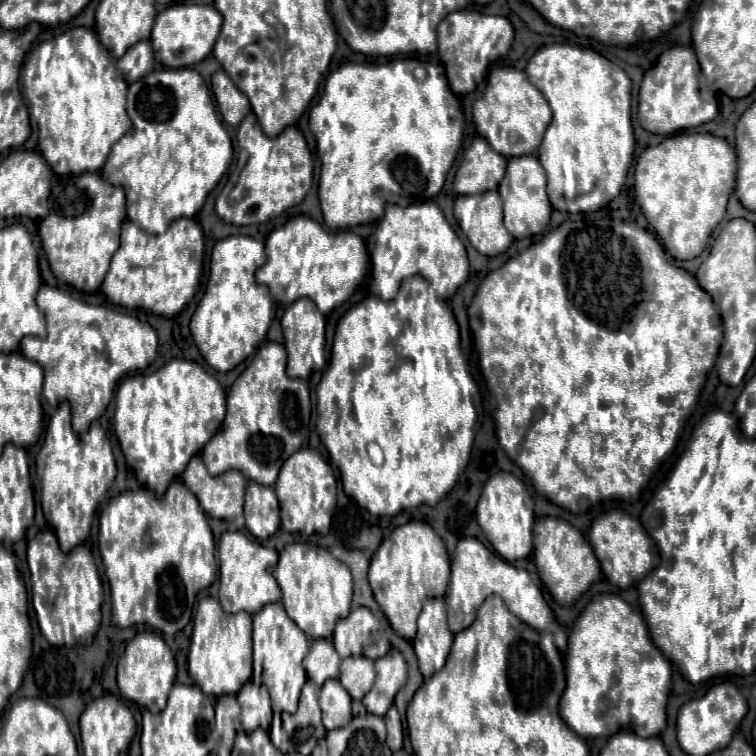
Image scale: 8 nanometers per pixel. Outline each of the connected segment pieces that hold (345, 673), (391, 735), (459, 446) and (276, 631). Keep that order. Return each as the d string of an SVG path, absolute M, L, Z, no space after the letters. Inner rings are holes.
M349 656L341 662L339 682L349 692L353 700L361 700L375 680L373 660L365 660L365 656Z
M395 706L389 708L389 712L385 714L385 724L387 724L387 744L393 752L401 750L403 746L403 726L401 726L401 718Z
M372 272L371 275L370 293L367 296L369 298L365 298L355 308L351 308L337 324L335 338L333 338L333 348L331 348L329 368L325 370L325 374L323 374L323 378L321 378L319 386L317 386L317 392L315 392L317 394L317 412L319 412L317 434L319 434L321 442L327 448L331 463L339 470L345 494L349 498L353 498L361 508L365 508L373 516L395 516L405 508L415 508L415 506L421 506L421 504L435 506L459 482L459 476L467 468L473 446L473 426L475 426L477 420L474 397L480 397L480 394L461 349L459 324L455 316L453 316L453 310L449 308L449 304L445 300L441 300L433 292L431 284L425 278L421 278L421 274L413 274L411 276L413 278L401 280L399 290L395 292L395 296L391 300L381 300L375 294L377 284L375 284Z
M281 602L267 604L261 612L253 614L253 673L251 681L269 688L272 712L295 712L298 708L299 692L307 680L303 660L309 650L309 638L285 616Z

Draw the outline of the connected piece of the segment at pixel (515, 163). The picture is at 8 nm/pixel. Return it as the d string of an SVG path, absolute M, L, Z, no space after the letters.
M537 156L509 158L506 173L505 180L501 180L499 184L499 194L505 206L505 228L513 238L527 238L527 236L541 234L549 224L551 204L545 192L545 182L547 182L545 170L541 168Z

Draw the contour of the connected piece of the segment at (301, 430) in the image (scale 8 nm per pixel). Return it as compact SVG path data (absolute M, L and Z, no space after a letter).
M263 342L253 362L233 382L227 394L227 416L201 452L209 474L217 476L235 468L247 480L271 486L277 480L281 464L301 448L309 432L309 386L303 380L289 378L285 364L285 348L277 342Z

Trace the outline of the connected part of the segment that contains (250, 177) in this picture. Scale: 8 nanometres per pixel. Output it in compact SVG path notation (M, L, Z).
M251 112L237 128L239 156L235 170L215 200L215 212L229 224L245 226L277 218L287 208L299 204L313 182L313 160L299 128L287 126L277 138L261 134L255 114Z

